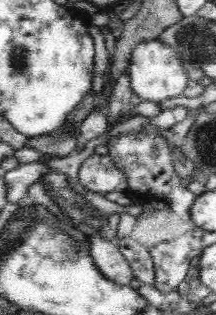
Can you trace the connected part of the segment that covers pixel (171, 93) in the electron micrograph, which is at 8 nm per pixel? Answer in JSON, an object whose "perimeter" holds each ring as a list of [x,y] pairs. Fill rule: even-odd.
{"perimeter":[[[153,39],[139,42],[132,50],[127,70],[131,88],[142,100],[155,102],[183,95],[183,91],[190,84],[189,76],[183,69],[183,63],[184,61],[179,57],[178,52],[165,44],[163,40]]]}

